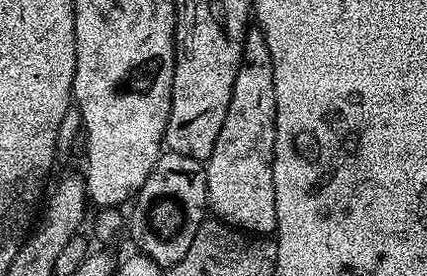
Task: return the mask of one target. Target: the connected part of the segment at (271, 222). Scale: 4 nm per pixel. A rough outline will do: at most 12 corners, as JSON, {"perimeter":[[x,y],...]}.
{"perimeter":[[251,28],[205,169],[210,213],[277,224],[273,56]]}

